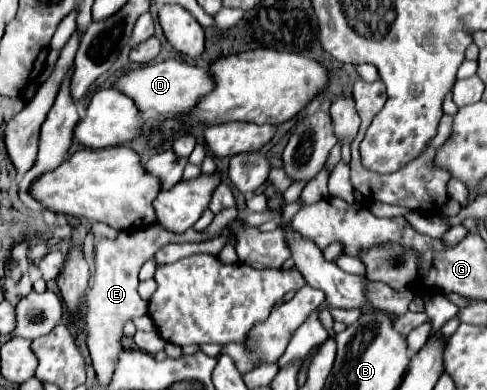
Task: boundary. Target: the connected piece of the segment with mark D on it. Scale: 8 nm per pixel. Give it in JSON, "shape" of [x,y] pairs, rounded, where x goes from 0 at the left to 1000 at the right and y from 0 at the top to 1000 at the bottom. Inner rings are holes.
{"shape":[[[351,149],[351,154],[326,159],[326,164],[302,164],[302,169],[253,185],[232,210],[232,226],[253,236],[257,246],[265,246],[277,262],[277,272],[285,277],[290,313],[298,323],[306,323],[318,297],[368,292],[368,287],[392,282],[392,272],[400,272],[405,251],[413,251],[417,241],[437,231],[437,205],[417,169],[388,169],[380,159]]]}

